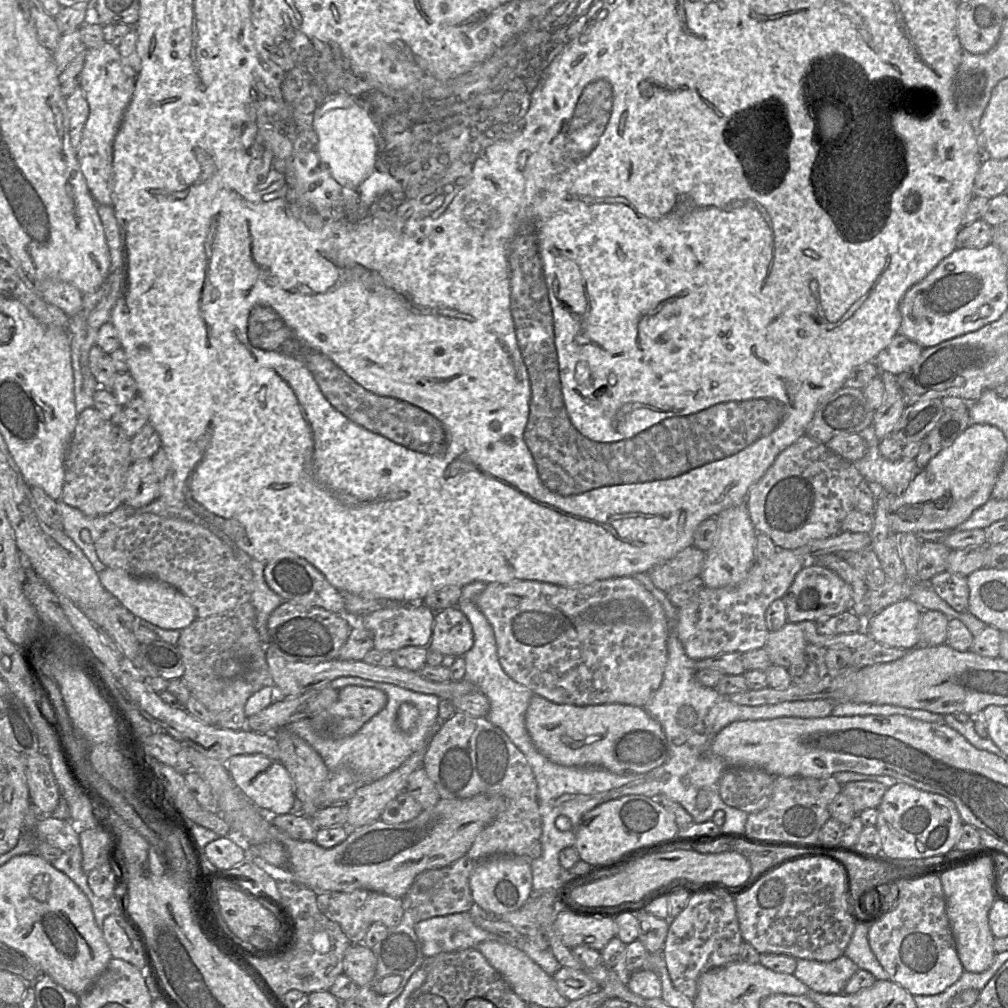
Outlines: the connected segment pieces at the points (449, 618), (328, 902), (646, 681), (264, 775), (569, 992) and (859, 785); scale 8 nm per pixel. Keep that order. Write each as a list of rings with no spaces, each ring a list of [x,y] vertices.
[[[457,607],[435,614],[428,649],[442,655],[464,656],[474,643],[472,625]]]
[[[355,889],[351,892],[324,892],[317,895],[317,905],[328,919],[339,924],[352,944],[362,943],[368,928],[373,923],[382,923],[389,928],[397,926],[403,917],[401,898],[365,889]]]
[[[633,577],[576,587],[535,580],[489,583],[475,603],[493,628],[505,673],[549,701],[644,707],[662,683],[669,621],[661,603]]]
[[[263,754],[235,755],[226,763],[227,769],[238,788],[264,813],[282,815],[294,811],[296,796],[293,780],[278,761]]]
[[[561,967],[553,976],[558,991],[568,1001],[579,999],[600,989],[598,982],[584,971]]]
[[[853,781],[843,784],[841,793],[850,800],[858,814],[865,809],[877,808],[886,789],[882,783],[875,781]]]

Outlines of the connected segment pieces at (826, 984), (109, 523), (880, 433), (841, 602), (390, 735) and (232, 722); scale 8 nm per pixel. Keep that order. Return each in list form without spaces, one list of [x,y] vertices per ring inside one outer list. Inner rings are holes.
[[[842,955],[830,962],[797,959],[794,977],[811,990],[822,994],[841,994],[859,967]]]
[[[60,500],[57,501],[57,506],[62,518],[63,532],[88,558],[95,571],[97,573],[102,572],[106,566],[97,556],[95,550],[96,541],[106,530],[135,514],[136,509],[128,505],[121,505],[111,513],[90,517]]]
[[[881,372],[880,379],[884,384],[884,395],[881,406],[875,411],[872,426],[879,440],[890,435],[906,408],[898,387],[897,376]]]
[[[813,563],[804,566],[797,573],[783,600],[788,622],[821,622],[843,611],[851,610],[851,589],[836,573],[818,563]]]
[[[353,676],[336,678],[329,684],[329,687],[338,690],[348,685],[376,688],[383,691],[387,695],[386,706],[380,712],[374,715],[370,720],[368,720],[355,734],[344,738],[335,739],[316,731],[309,719],[302,719],[296,722],[292,722],[285,727],[305,740],[309,745],[311,745],[320,754],[329,771],[338,768],[347,768],[357,776],[358,780],[362,781],[362,785],[365,785],[377,781],[397,769],[415,751],[417,751],[421,746],[429,741],[431,736],[434,734],[433,730],[435,727],[437,729],[438,724],[440,723],[438,717],[438,705],[441,699],[436,695],[414,692],[390,683],[377,682]],[[406,702],[415,705],[419,710],[420,715],[416,725],[410,731],[404,732],[401,731],[397,726],[396,716],[399,706]]]
[[[244,603],[230,611],[207,618],[197,618],[188,627],[181,630],[177,649],[180,652],[185,682],[191,695],[216,718],[217,726],[232,730],[246,729],[247,716],[245,704],[249,697],[263,687],[274,687],[274,681],[266,662],[266,646],[256,629],[256,610],[251,603]]]

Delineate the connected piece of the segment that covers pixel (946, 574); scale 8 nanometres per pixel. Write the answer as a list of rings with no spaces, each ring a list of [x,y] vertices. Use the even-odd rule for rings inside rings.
[[[946,570],[933,576],[929,585],[955,611],[968,611],[969,587],[967,577]]]

